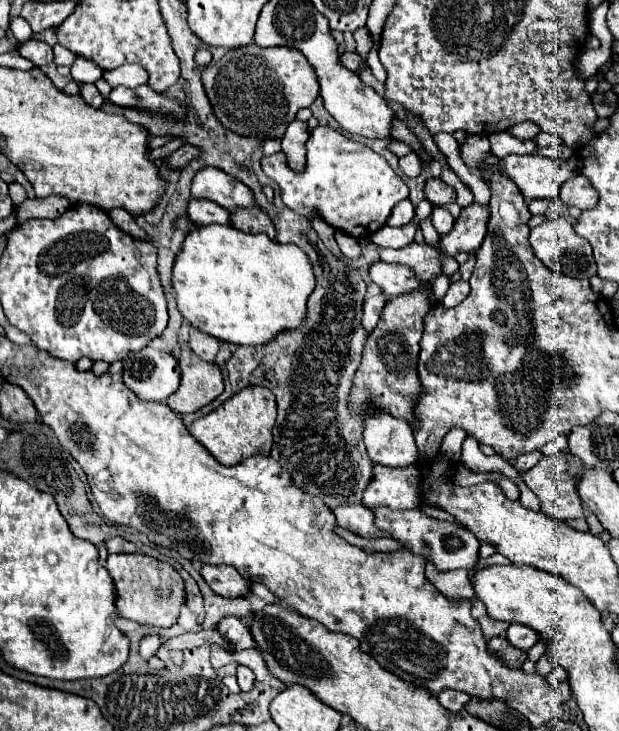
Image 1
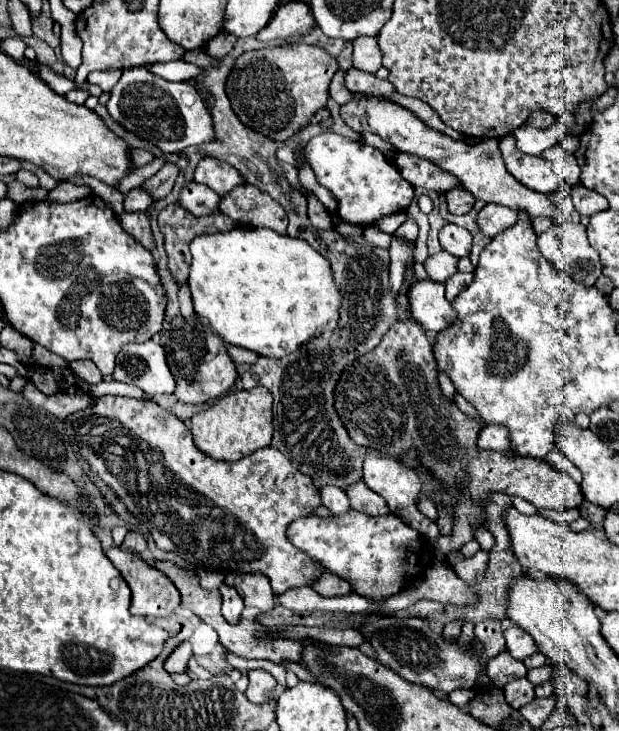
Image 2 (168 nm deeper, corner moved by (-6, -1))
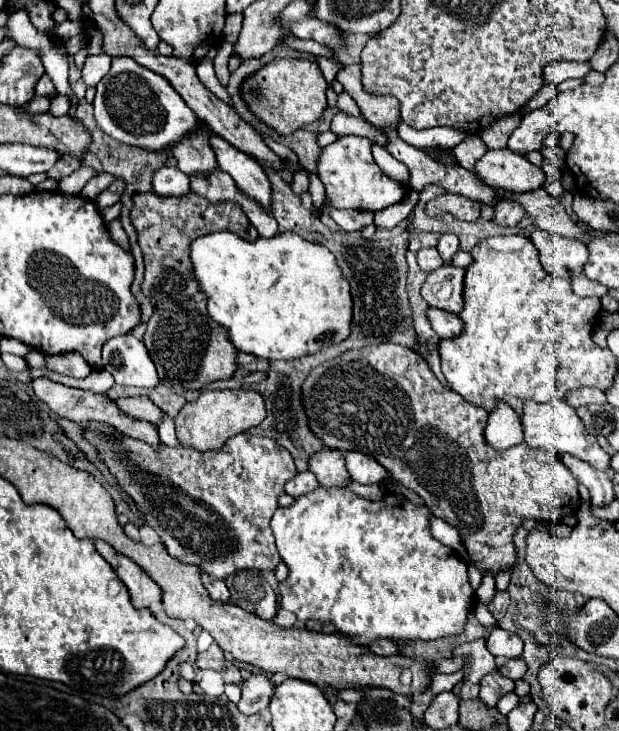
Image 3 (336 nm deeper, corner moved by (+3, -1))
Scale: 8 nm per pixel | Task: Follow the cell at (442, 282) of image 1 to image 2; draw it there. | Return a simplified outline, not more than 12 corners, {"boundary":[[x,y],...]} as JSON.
{"boundary":[[441,251],[423,263],[429,279],[443,283],[457,273],[457,261]]}

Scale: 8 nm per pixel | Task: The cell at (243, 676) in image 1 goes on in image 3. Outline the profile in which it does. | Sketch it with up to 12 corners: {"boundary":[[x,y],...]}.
{"boundary":[[266,675],[242,683],[238,709],[254,715],[268,707],[274,685]]}

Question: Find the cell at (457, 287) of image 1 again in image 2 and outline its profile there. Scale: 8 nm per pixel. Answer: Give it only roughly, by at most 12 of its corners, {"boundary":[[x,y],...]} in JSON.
{"boundary":[[457,273],[445,281],[447,301],[467,289],[473,273]]}

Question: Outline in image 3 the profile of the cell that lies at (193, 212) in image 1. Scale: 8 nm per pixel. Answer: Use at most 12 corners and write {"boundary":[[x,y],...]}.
{"boundary":[[176,165],[152,173],[152,189],[162,197],[190,193],[186,173]]}

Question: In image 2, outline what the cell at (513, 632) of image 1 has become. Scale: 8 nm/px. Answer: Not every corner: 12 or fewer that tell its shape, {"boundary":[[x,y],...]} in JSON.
{"boundary":[[521,627],[505,631],[507,651],[515,659],[537,653],[535,641]]}

